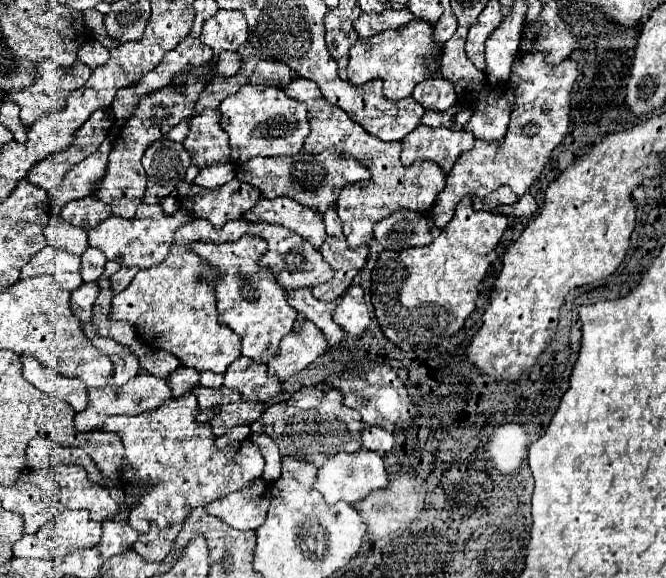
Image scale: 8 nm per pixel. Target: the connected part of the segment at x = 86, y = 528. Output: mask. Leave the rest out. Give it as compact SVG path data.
M65 509L64 513L56 515L54 519L50 519L44 527L38 529L38 533L34 535L24 535L20 541L14 543L14 557L36 557L36 559L58 559L58 557L64 557L68 553L72 553L74 549L86 549L86 547L94 547L96 543L99 543L102 536L102 523L92 521L88 511L84 509L76 509L76 511L66 511L71 509Z

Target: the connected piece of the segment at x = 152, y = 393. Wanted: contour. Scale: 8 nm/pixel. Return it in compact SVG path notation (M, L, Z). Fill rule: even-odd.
M138 373L134 379L130 379L122 387L110 383L106 387L88 389L88 407L84 411L76 413L74 423L76 423L78 431L94 431L94 429L100 429L104 419L110 415L138 415L138 413L144 413L148 409L160 407L170 397L172 397L172 391L170 391L166 379L156 379L152 375Z

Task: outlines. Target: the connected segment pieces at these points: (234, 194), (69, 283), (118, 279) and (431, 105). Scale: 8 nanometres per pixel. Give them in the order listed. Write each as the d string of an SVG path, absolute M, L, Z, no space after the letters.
M238 179L216 189L206 189L196 183L178 183L176 193L184 209L190 209L196 217L208 219L216 229L226 221L240 219L260 199L256 187Z
M76 271L76 273L62 273L62 275L58 275L56 277L56 281L58 281L58 285L62 287L62 289L66 289L66 291L74 291L76 287L80 287L84 281L80 279L80 273Z
M132 267L132 269L120 269L120 271L116 271L109 279L114 293L126 289L126 287L130 285L130 281L134 279L136 273L138 273L138 269L134 269L134 267Z
M432 77L432 79L420 81L414 87L412 97L424 109L436 109L436 111L446 111L456 103L456 91L454 91L452 83L448 83L442 77Z

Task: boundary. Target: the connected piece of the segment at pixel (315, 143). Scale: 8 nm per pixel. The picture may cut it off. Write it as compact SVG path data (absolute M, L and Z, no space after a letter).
M292 79L288 87L284 87L284 93L296 101L302 101L308 107L310 117L310 135L304 141L304 149L308 153L316 151L336 151L336 155L348 155L356 159L358 163L364 163L368 171L372 171L368 181L360 183L348 183L342 187L340 197L336 201L336 211L344 227L344 235L350 247L358 245L370 245L374 239L374 225L394 213L396 209L410 209L410 211L426 211L438 197L438 193L446 185L446 175L436 167L436 163L428 161L416 161L412 165L402 165L400 151L402 143L384 143L382 139L376 139L374 135L368 135L358 123L350 123L350 117L340 109L330 105L322 95L316 83L308 79Z

